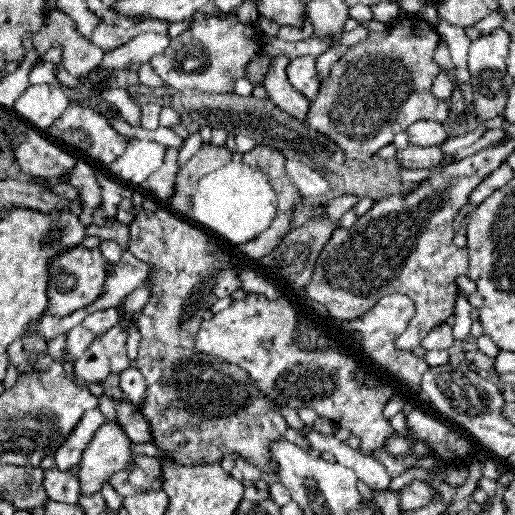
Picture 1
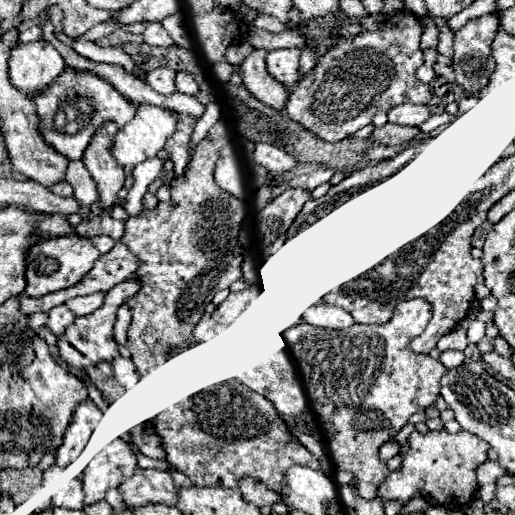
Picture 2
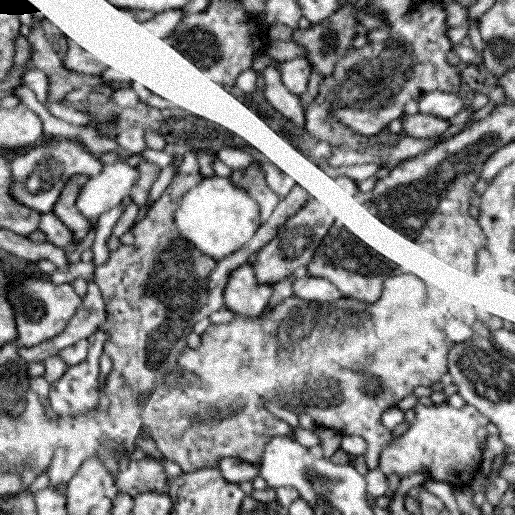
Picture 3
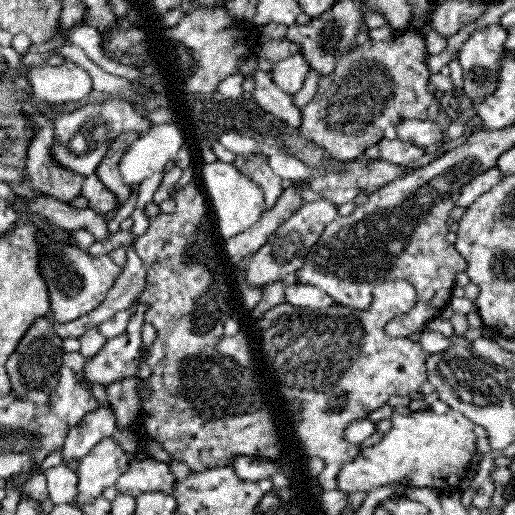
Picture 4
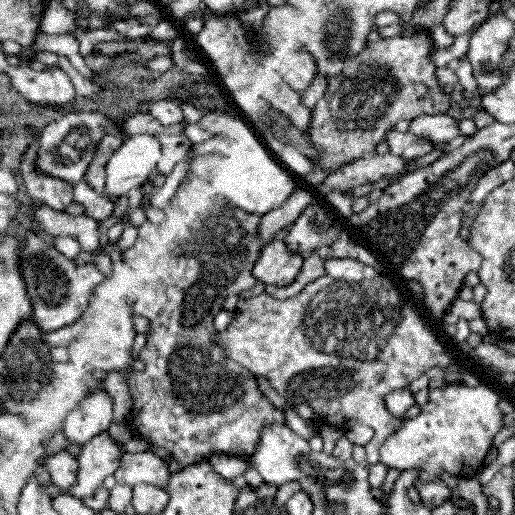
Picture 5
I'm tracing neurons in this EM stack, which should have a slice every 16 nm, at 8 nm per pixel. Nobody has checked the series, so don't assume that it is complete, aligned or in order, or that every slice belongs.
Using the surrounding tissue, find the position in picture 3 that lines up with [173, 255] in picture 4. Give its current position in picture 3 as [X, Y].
[131, 289]

